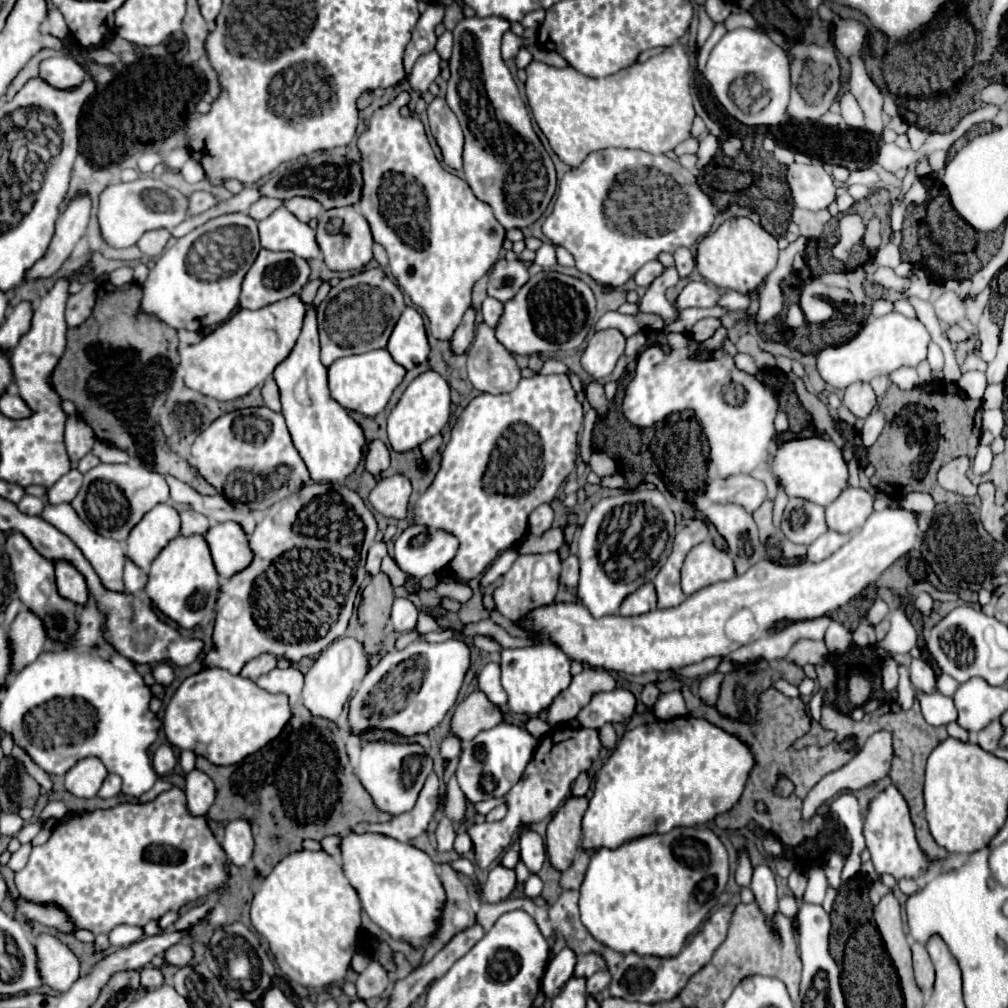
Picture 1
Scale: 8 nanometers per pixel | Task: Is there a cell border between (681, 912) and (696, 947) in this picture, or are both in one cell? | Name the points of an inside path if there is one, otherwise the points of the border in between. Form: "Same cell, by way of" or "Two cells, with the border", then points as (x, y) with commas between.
Two cells, with the border (624, 955), (629, 952), (636, 952), (643, 956), (660, 956), (661, 958), (677, 956), (683, 949), (686, 941), (700, 929), (708, 915), (719, 905)

